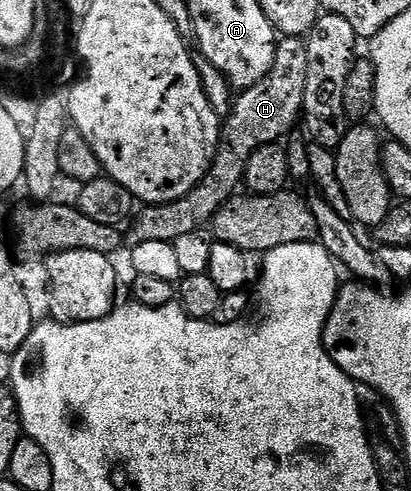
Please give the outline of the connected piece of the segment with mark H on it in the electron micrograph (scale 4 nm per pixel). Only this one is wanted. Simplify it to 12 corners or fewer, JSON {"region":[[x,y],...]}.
{"region":[[303,37],[278,38],[268,73],[232,100],[207,174],[148,204],[132,246],[202,230],[240,192],[253,151],[300,124]]}

